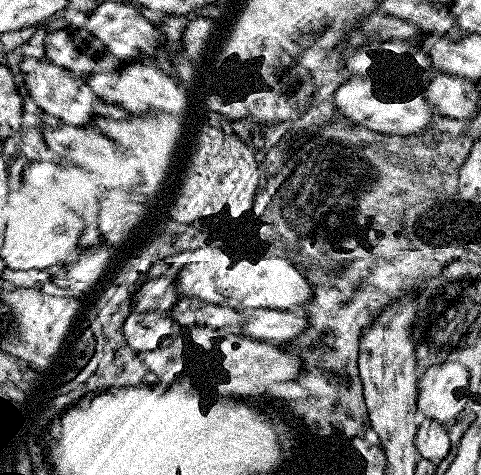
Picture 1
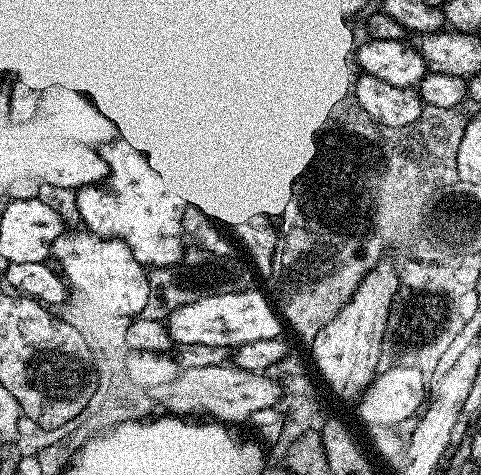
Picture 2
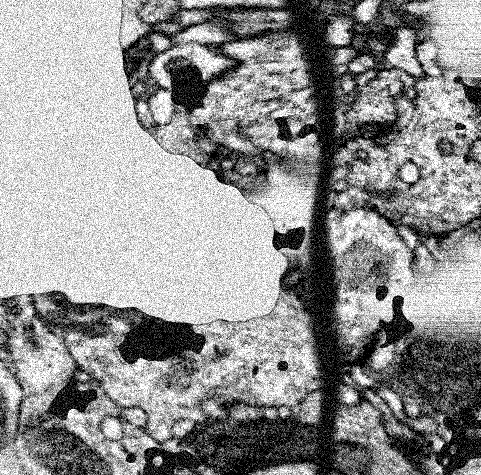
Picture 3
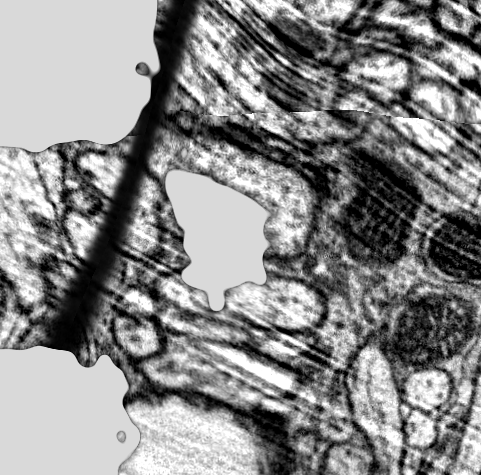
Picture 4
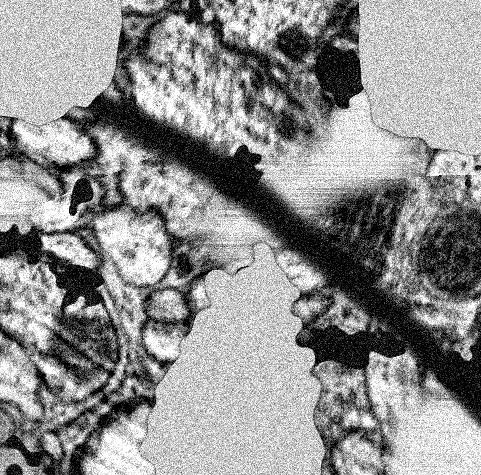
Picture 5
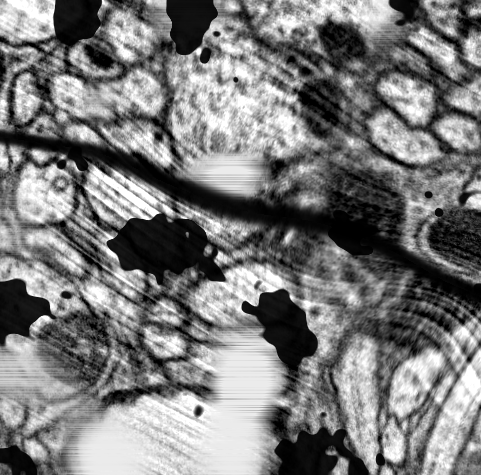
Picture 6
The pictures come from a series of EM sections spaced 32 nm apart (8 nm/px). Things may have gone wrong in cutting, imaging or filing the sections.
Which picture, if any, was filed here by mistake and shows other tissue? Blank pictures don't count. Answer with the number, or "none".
3

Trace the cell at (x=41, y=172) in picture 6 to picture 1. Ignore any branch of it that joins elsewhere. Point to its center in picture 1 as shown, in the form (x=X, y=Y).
(x=38, y=238)

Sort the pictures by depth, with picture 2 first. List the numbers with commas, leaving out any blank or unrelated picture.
2, 5, 1, 4, 6

